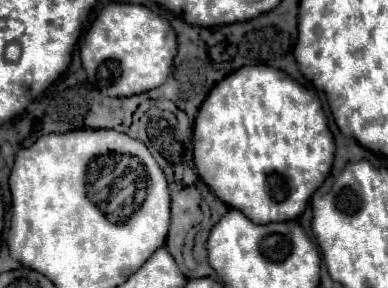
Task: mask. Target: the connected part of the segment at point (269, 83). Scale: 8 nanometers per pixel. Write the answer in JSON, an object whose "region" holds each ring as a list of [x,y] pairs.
{"region":[[[251,65],[241,67],[211,89],[195,119],[193,149],[199,177],[225,205],[243,211],[253,223],[273,223],[297,219],[305,211],[311,195],[331,172],[335,141],[317,93],[305,89],[279,69]]]}

